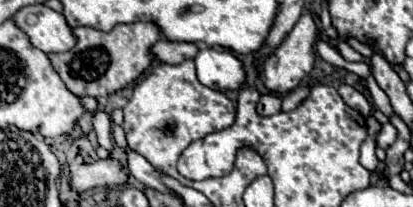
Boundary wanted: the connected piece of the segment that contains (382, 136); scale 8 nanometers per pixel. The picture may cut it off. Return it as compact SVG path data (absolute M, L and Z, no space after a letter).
M391 124L381 126L381 130L377 132L377 146L383 148L383 150L387 150L395 140L397 140L397 130L395 130L395 126L391 126Z

